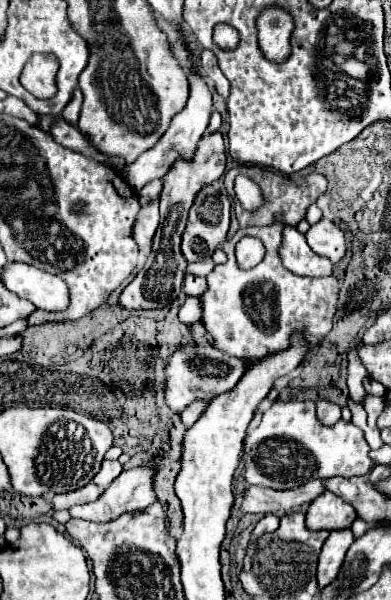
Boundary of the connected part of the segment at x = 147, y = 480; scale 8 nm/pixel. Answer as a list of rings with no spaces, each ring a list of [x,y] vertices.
[[[137,466],[137,468],[129,468],[123,470],[119,474],[119,478],[115,478],[111,482],[111,486],[101,494],[101,498],[97,502],[89,502],[89,504],[79,504],[79,506],[71,506],[69,514],[73,518],[81,518],[81,520],[91,520],[91,522],[111,522],[117,520],[121,514],[125,512],[141,512],[145,510],[149,504],[153,504],[157,500],[155,490],[153,490],[153,476],[155,476],[155,468],[151,466]]]

